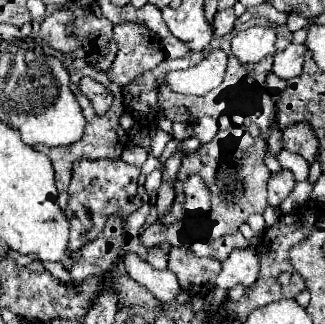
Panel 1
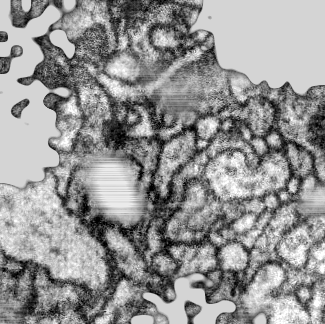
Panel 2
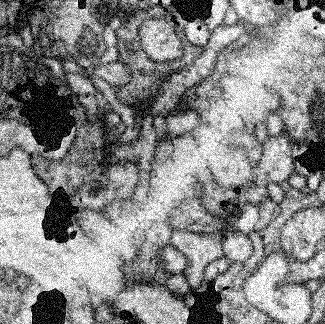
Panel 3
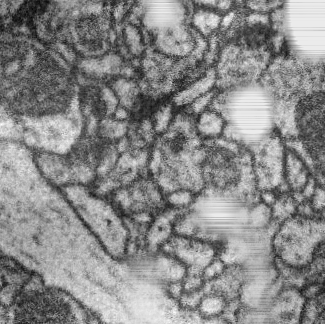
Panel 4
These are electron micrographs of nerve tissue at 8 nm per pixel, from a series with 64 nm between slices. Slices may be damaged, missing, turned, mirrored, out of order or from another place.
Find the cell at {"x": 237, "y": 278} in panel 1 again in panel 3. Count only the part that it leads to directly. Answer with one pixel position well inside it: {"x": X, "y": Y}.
{"x": 238, "y": 246}

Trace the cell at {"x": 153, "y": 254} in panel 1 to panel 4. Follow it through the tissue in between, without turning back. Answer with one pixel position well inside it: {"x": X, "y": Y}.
{"x": 167, "y": 268}

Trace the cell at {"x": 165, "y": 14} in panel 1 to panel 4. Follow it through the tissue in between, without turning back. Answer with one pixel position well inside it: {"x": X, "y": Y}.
{"x": 206, "y": 20}

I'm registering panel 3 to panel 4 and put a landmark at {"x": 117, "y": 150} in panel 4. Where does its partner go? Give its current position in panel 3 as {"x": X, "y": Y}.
{"x": 111, "y": 157}

